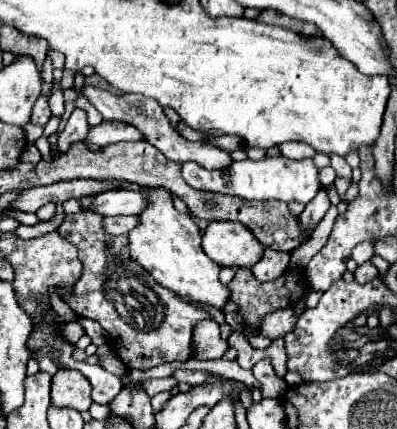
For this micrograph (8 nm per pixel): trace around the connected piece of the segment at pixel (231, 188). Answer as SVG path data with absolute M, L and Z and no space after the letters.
M280 156L280 158L262 158L258 162L240 160L240 162L232 162L230 168L222 168L222 170L206 170L200 164L186 162L182 164L182 176L186 184L190 184L196 190L220 192L220 194L238 196L244 200L282 200L282 202L308 204L320 190L318 168L312 164L310 158L290 160L286 156Z

